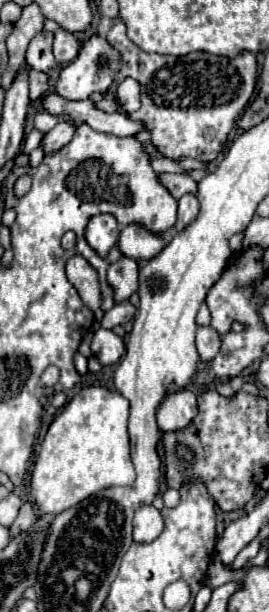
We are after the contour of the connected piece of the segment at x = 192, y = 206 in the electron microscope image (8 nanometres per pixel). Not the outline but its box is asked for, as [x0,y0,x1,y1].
[175,194,199,234]

